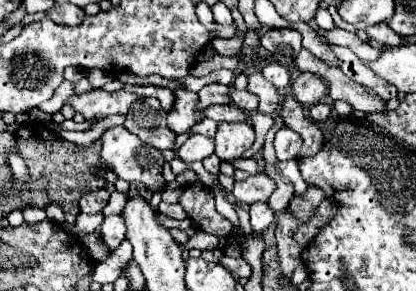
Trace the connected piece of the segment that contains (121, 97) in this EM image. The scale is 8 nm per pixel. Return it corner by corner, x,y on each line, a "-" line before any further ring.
90,90
84,94
72,94
66,104
70,104
76,112
80,112
86,120
104,118
113,114
126,115
138,96
124,91
107,92
106,90

